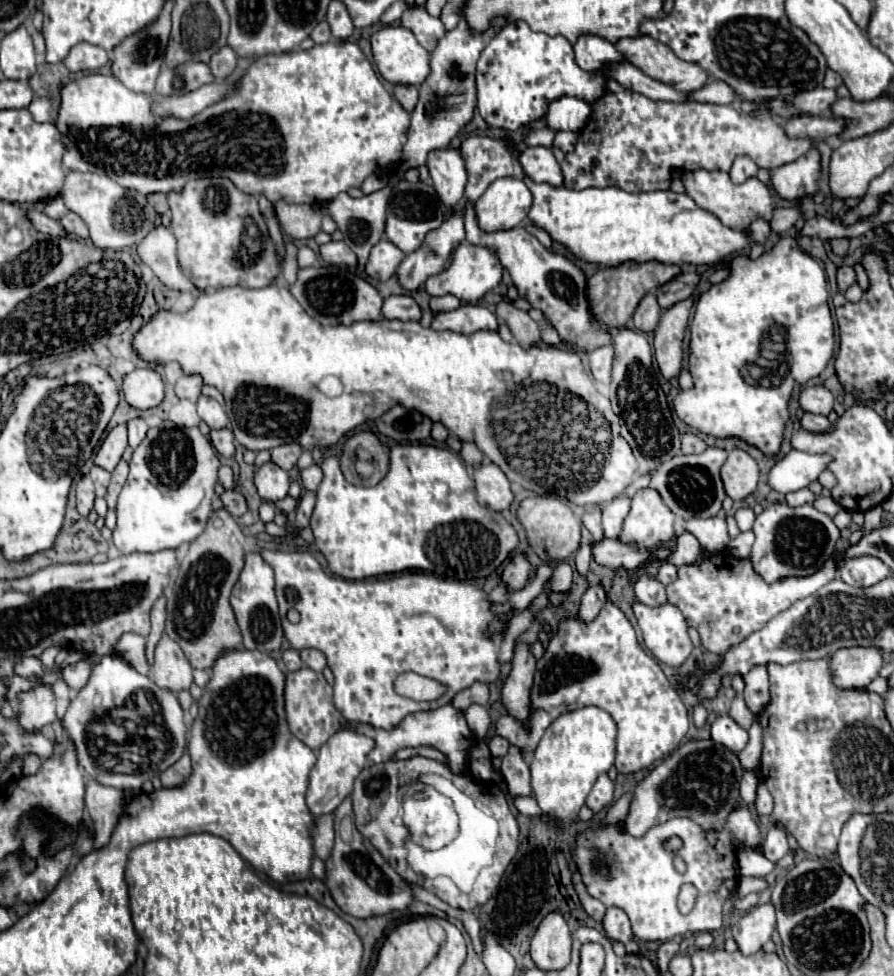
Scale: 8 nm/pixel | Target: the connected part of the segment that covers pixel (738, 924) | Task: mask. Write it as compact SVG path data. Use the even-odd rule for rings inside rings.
M771 903L753 907L731 925L733 939L743 955L757 953L771 939L773 929L775 929L775 909Z

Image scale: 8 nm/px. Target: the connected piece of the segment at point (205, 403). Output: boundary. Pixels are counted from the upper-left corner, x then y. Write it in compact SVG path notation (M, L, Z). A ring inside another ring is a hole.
M201 395L199 401L197 401L197 411L199 411L199 417L211 427L211 429L223 429L227 427L229 423L229 417L225 413L225 409L211 397L205 397Z

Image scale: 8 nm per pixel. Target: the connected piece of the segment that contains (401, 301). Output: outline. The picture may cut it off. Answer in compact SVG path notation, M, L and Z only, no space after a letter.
M391 295L383 301L381 309L385 319L399 319L399 321L419 321L421 309L409 295Z

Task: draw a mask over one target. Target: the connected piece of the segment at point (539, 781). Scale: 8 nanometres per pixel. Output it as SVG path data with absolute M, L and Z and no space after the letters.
M583 707L565 713L547 727L531 761L533 797L543 813L567 823L577 819L597 777L607 773L613 765L615 733L615 721L599 707Z

